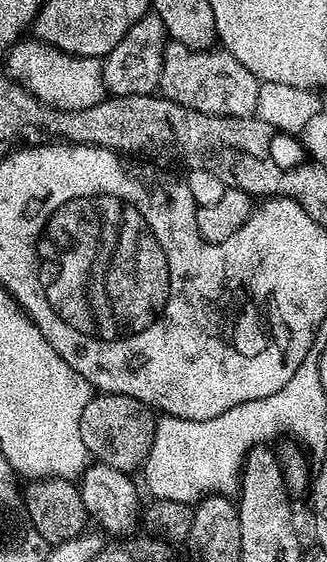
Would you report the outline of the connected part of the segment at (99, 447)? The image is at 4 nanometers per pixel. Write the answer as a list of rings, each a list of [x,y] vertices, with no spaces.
[[[97,393],[91,401],[87,401],[87,406],[83,408],[83,417],[79,417],[79,437],[83,437],[83,445],[96,462],[133,473],[151,453],[157,421],[154,408],[141,399],[130,395]]]

